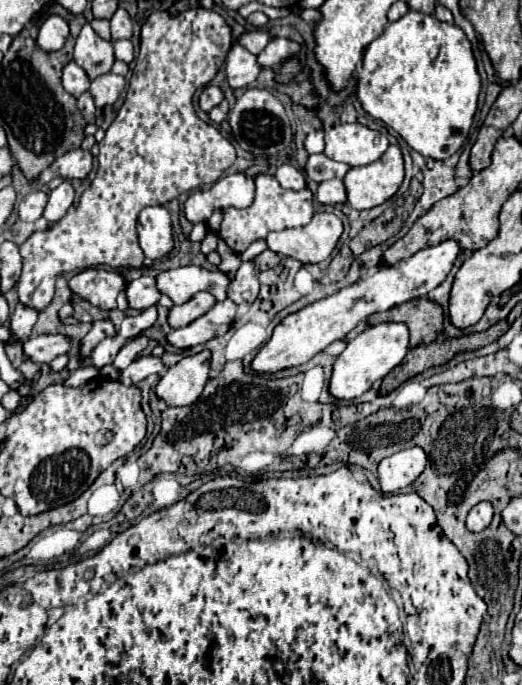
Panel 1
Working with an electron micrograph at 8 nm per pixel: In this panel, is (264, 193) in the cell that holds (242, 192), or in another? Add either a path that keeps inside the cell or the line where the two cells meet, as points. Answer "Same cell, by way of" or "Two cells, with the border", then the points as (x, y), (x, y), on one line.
Two cells, with the border (222, 209), (230, 207), (235, 207), (238, 209), (248, 208), (253, 203), (253, 198), (255, 197), (254, 179)

